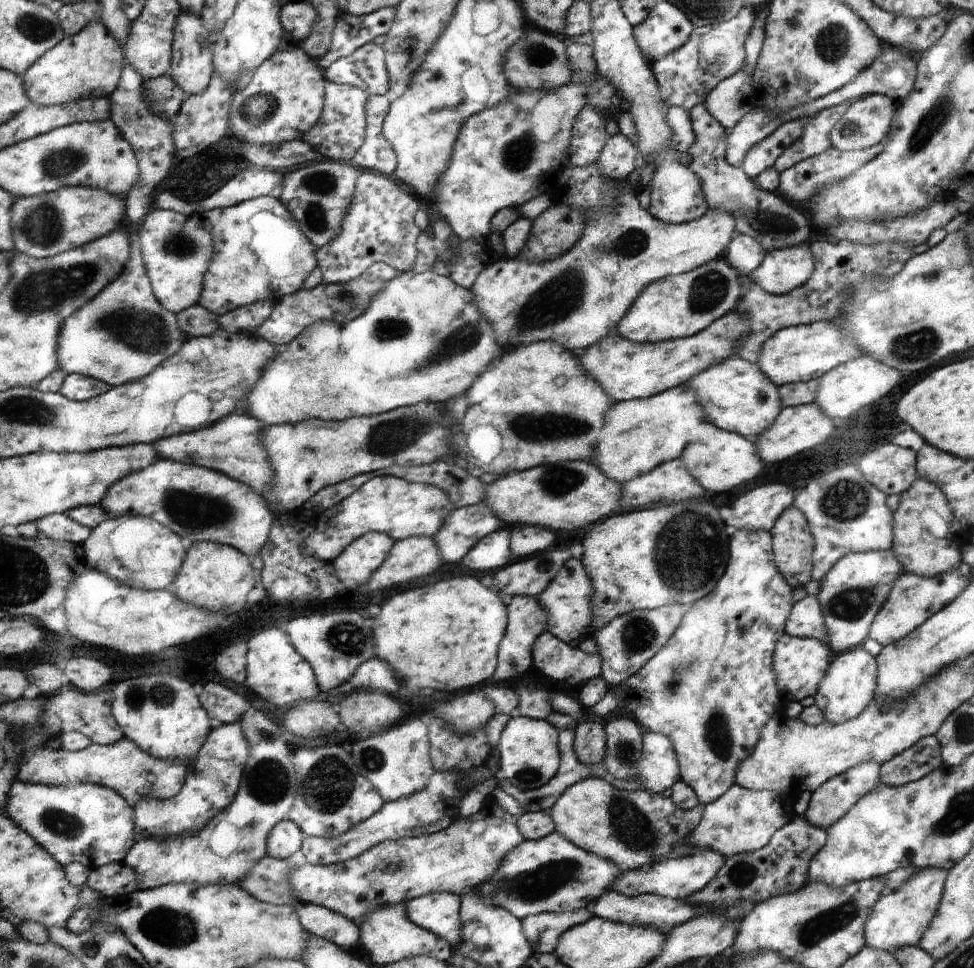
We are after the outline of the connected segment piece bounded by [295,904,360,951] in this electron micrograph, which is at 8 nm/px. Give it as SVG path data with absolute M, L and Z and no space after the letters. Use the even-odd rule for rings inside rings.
M311 904L299 905L295 910L299 923L309 934L349 951L358 944L360 932L348 917L344 918L340 913L332 912L332 909Z

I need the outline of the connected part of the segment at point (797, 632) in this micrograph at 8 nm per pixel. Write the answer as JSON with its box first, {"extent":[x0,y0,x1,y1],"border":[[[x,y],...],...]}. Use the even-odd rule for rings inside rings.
{"extent":[786,595,828,643],"border":[[[806,595],[795,602],[791,608],[790,618],[786,624],[786,634],[800,638],[814,638],[814,640],[828,643],[826,615],[819,597]]]}

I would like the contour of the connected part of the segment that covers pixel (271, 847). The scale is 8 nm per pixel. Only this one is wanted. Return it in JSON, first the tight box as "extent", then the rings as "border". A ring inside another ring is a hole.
{"extent":[268,820,304,859],"border":[[[284,820],[271,831],[268,839],[268,854],[277,859],[288,859],[302,847],[304,834],[292,820]]]}

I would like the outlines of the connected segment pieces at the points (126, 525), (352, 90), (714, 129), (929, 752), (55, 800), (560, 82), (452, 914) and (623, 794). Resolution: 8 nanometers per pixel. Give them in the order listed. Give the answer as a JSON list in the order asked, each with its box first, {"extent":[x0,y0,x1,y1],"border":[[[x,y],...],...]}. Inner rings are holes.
[{"extent":[85,516,186,590],"border":[[[115,516],[93,529],[85,542],[87,563],[132,588],[146,590],[171,590],[184,570],[186,554],[183,536],[168,525],[148,516]]]},{"extent":[302,81,368,160],"border":[[[327,81],[323,116],[302,139],[318,150],[324,159],[352,160],[366,138],[366,100],[368,92],[358,86]]]},{"extent":[686,104,810,252],"border":[[[698,104],[690,110],[691,124],[694,127],[696,140],[695,144],[692,144],[688,153],[690,163],[686,165],[692,169],[692,172],[699,176],[699,179],[703,183],[703,193],[707,197],[707,203],[711,209],[725,207],[731,209],[735,219],[738,221],[736,227],[736,234],[755,237],[756,240],[760,240],[760,244],[767,248],[767,252],[774,249],[790,248],[800,246],[806,242],[810,230],[808,230],[808,222],[806,222],[806,216],[802,212],[798,212],[794,206],[790,206],[788,202],[784,202],[782,198],[778,198],[778,194],[770,194],[764,189],[756,188],[754,182],[748,178],[747,173],[741,167],[732,165],[727,160],[727,146],[728,146],[728,130],[723,128],[723,125],[719,123],[711,115],[711,112],[704,106],[704,104]]]},{"extent":[879,736,943,787],"border":[[[927,736],[920,739],[914,747],[879,765],[880,783],[889,787],[903,787],[930,775],[943,764],[942,745],[938,737]]]},{"extent":[7,780,138,869],"border":[[[18,780],[12,787],[7,813],[64,866],[82,862],[95,869],[125,862],[138,832],[135,806],[100,784],[48,786]]]},{"extent":[505,27,572,91],"border":[[[530,27],[528,36],[523,36],[508,50],[505,69],[514,91],[555,91],[571,82],[572,72],[567,58],[567,39],[559,34]]]},{"extent":[403,892,462,947],"border":[[[431,892],[403,903],[408,920],[448,940],[450,947],[462,943],[462,900],[449,892]]]},{"extent":[549,777,706,871],"border":[[[588,777],[576,782],[564,791],[564,794],[551,808],[549,815],[555,821],[555,831],[560,836],[579,845],[586,852],[596,853],[596,856],[613,860],[624,871],[640,869],[672,855],[672,851],[686,844],[687,836],[695,830],[703,820],[706,805],[685,811],[669,797],[651,793],[645,790],[623,790],[614,787],[608,778]]]}]

